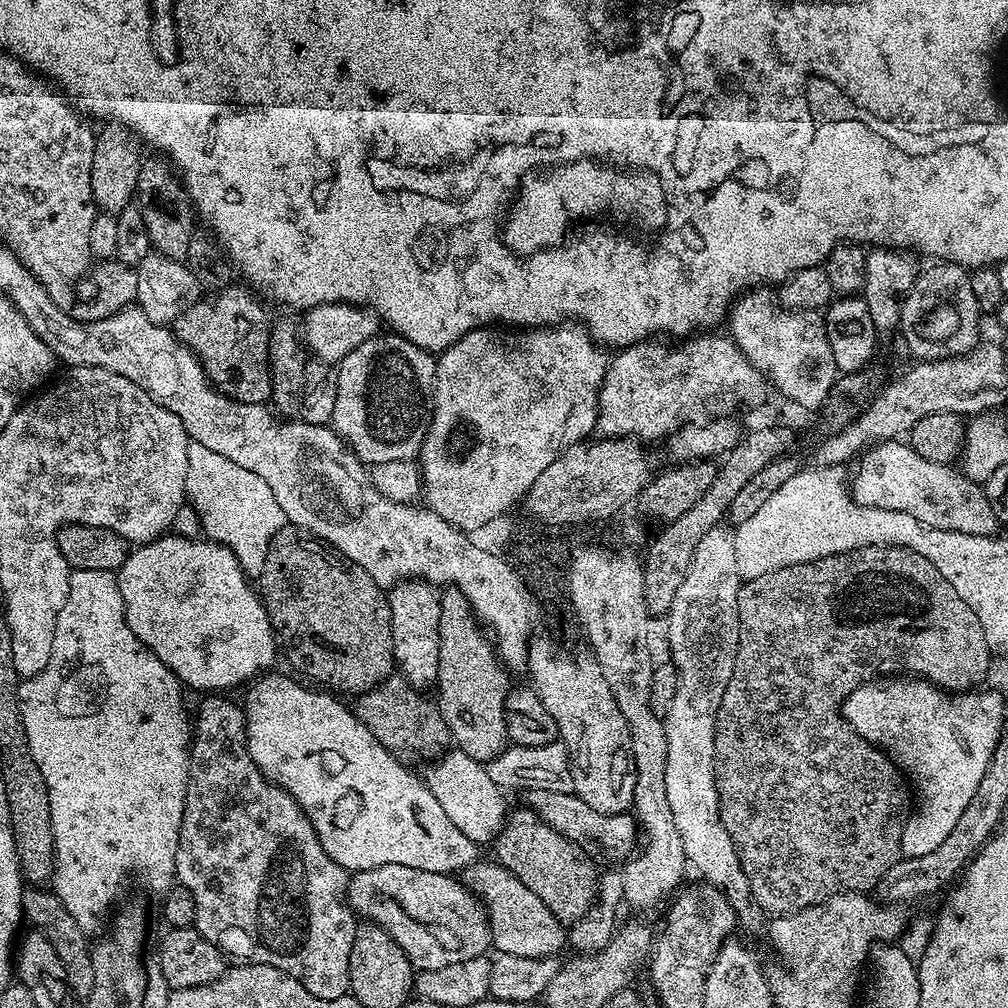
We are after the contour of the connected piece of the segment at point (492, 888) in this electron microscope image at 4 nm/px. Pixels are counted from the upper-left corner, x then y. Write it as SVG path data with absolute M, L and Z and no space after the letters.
M477 859L475 864L463 869L462 883L474 893L477 900L488 909L488 925L492 931L492 944L497 953L505 952L520 958L542 958L556 956L559 948L566 944L565 925L534 894L510 874L495 859Z

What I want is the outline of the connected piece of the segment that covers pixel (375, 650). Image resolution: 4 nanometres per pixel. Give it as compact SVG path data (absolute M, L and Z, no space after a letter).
M286 526L282 530L278 530L278 534L274 534L274 538L270 542L270 550L266 550L266 566L262 566L262 574L258 578L258 591L261 600L264 602L264 609L268 612L272 628L276 632L276 638L283 655L285 652L288 655L289 662L301 672L299 675L301 677L309 676L313 680L313 682L311 681L313 685L323 686L336 694L349 692L349 697L355 698L362 692L368 692L371 688L376 688L388 676L393 675L396 659L392 653L394 642L392 641L392 631L390 630L388 592L380 588L378 582L374 582L374 578L370 578L370 574L366 574L366 570L362 570L362 566L345 560L343 556L333 551L329 545L307 534L302 534L301 529L298 528Z

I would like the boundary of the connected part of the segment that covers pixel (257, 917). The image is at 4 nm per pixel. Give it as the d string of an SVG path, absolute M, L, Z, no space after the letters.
M212 694L200 704L200 709L194 712L194 727L192 730L192 742L188 753L188 785L186 786L186 802L182 810L182 826L180 827L180 837L178 838L178 850L176 851L176 875L179 887L190 890L194 894L194 906L196 907L195 928L202 935L224 953L225 957L233 961L243 962L245 964L265 964L274 966L286 974L290 974L314 998L342 998L349 995L350 989L348 979L350 978L350 950L354 946L356 937L357 917L351 908L348 907L347 899L344 895L348 890L350 873L326 850L322 848L322 842L306 814L300 809L300 803L289 794L284 788L280 788L273 780L267 780L258 770L254 758L250 758L248 753L248 739L244 729L244 710L243 707L236 711L234 716L234 705L237 701L232 698L226 698L224 694Z

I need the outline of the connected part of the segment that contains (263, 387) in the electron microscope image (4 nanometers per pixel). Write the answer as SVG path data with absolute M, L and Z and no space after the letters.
M236 287L219 289L209 295L212 296L209 300L197 300L190 310L182 310L170 327L172 333L199 358L208 380L217 390L238 402L267 405L272 398L268 351L273 321L268 320L265 301L255 291Z

